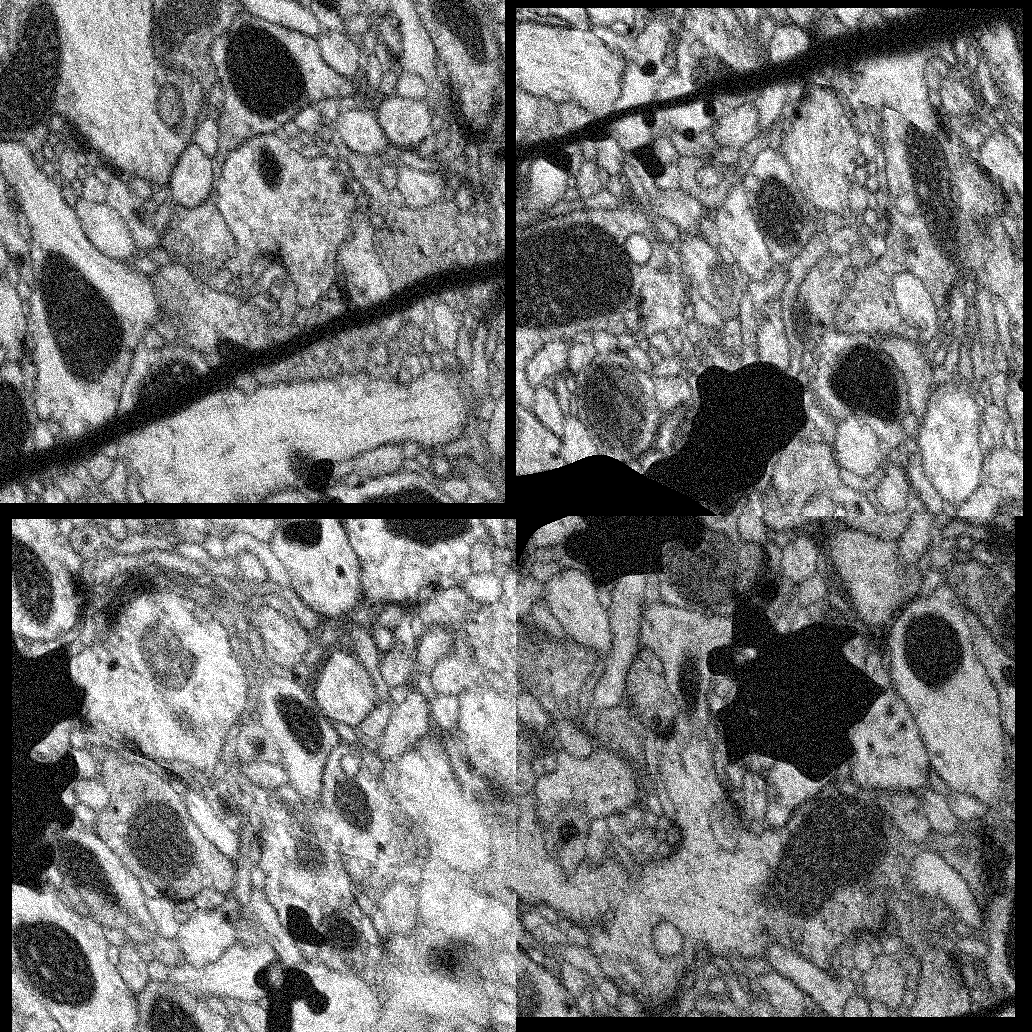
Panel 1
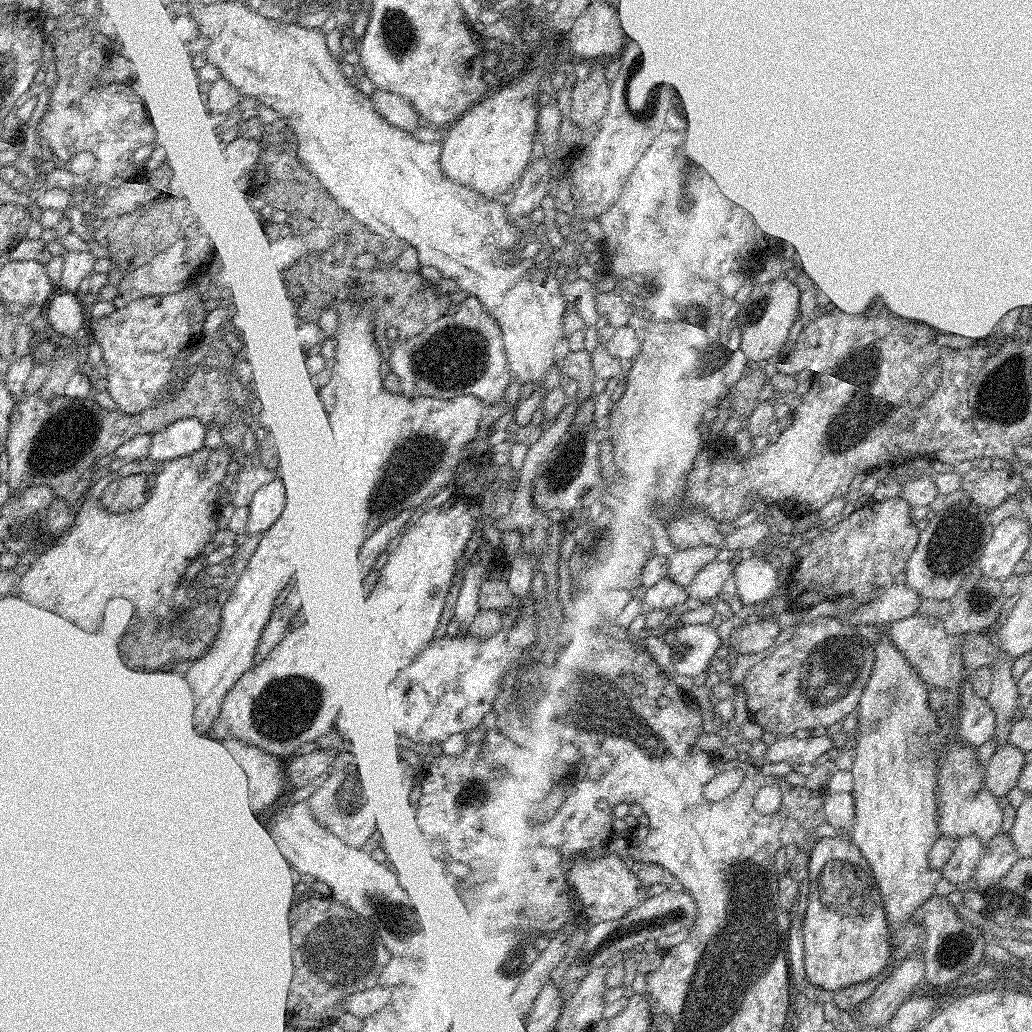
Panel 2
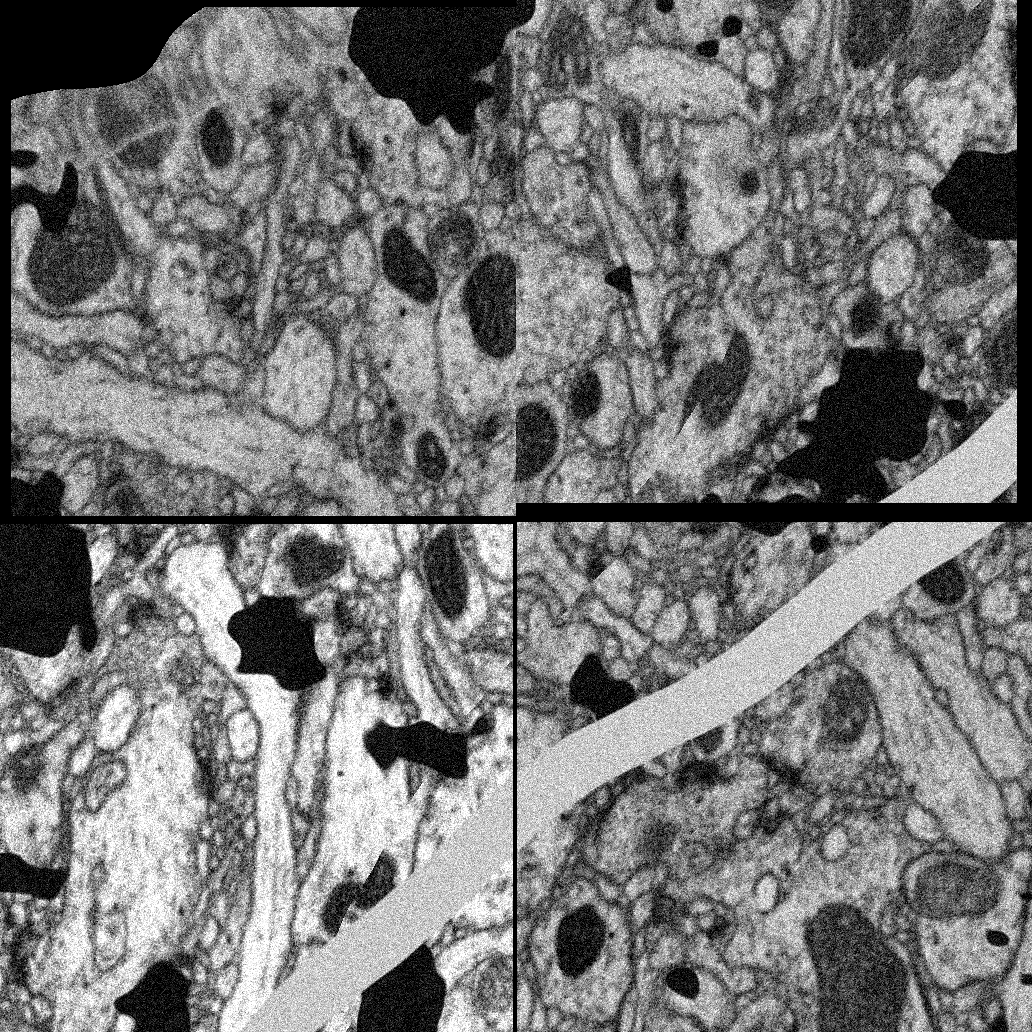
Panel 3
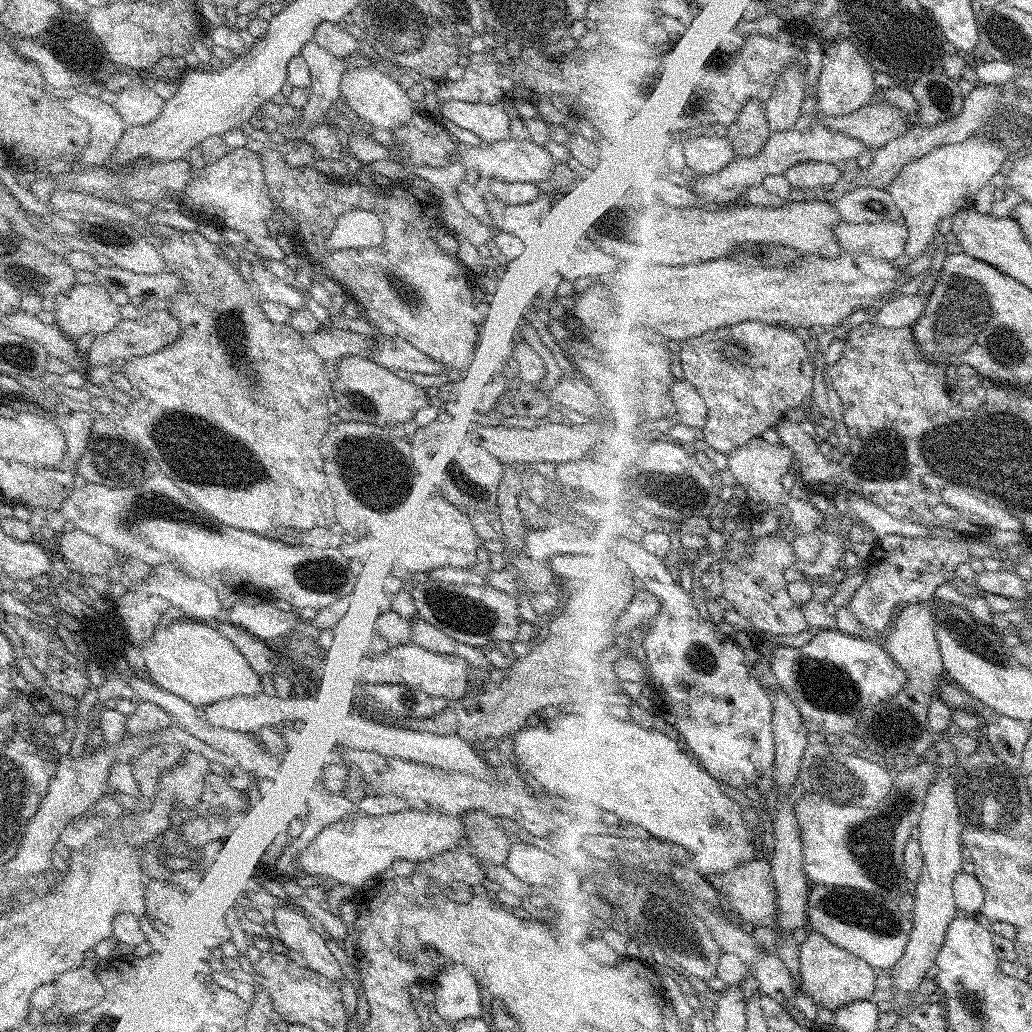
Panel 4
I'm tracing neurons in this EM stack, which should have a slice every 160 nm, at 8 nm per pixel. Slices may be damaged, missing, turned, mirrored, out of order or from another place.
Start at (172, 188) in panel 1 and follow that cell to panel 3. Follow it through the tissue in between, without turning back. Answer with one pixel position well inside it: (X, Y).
(110, 730)

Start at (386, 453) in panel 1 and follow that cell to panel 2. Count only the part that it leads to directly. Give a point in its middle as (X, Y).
(400, 115)

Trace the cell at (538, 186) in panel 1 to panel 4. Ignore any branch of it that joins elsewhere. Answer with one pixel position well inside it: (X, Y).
(847, 84)

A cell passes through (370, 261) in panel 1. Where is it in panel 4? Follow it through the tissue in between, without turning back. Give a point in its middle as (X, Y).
(303, 998)

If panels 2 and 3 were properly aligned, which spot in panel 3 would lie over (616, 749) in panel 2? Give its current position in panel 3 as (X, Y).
(684, 858)

